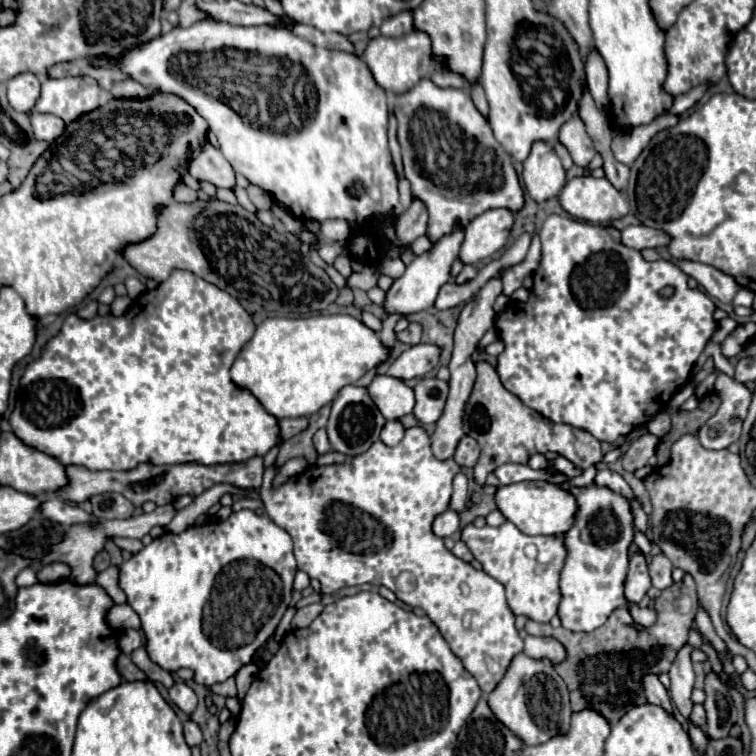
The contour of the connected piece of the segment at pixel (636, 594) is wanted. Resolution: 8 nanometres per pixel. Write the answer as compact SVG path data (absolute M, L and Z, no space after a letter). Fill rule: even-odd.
M642 554L632 556L628 576L626 576L626 584L624 584L624 598L626 598L628 606L640 604L650 586L652 584L650 584L650 576L646 570L646 558Z

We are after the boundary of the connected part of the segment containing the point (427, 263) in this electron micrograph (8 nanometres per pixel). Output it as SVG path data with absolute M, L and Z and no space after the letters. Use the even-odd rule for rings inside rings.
M456 224L454 230L452 230L450 234L446 234L444 238L440 238L438 242L434 242L428 252L416 256L414 262L406 268L404 276L400 276L398 280L394 280L392 288L386 292L384 310L386 310L388 314L400 312L400 314L408 316L408 314L422 312L422 310L428 310L430 306L434 306L434 300L436 300L436 294L440 292L440 288L442 288L446 282L452 280L450 268L452 268L452 262L458 258L458 252L460 252L462 242L464 242L464 226Z

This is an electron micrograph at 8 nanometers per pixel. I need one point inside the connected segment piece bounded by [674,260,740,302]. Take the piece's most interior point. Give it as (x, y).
(716, 283)

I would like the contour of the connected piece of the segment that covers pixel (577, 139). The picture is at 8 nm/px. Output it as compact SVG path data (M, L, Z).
M572 116L562 128L560 128L560 134L558 134L558 140L566 146L566 150L570 152L572 160L576 166L582 166L586 168L588 162L594 158L596 150L594 150L594 144L590 140L590 136L586 134L584 130L584 124L578 116Z

